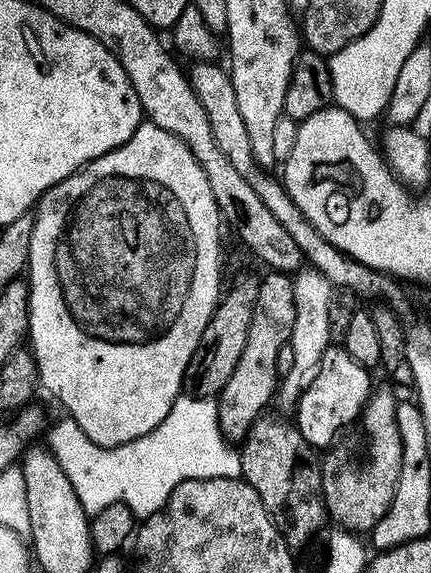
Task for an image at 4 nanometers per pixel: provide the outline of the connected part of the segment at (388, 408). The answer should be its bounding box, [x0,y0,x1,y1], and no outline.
[320,387,403,534]

